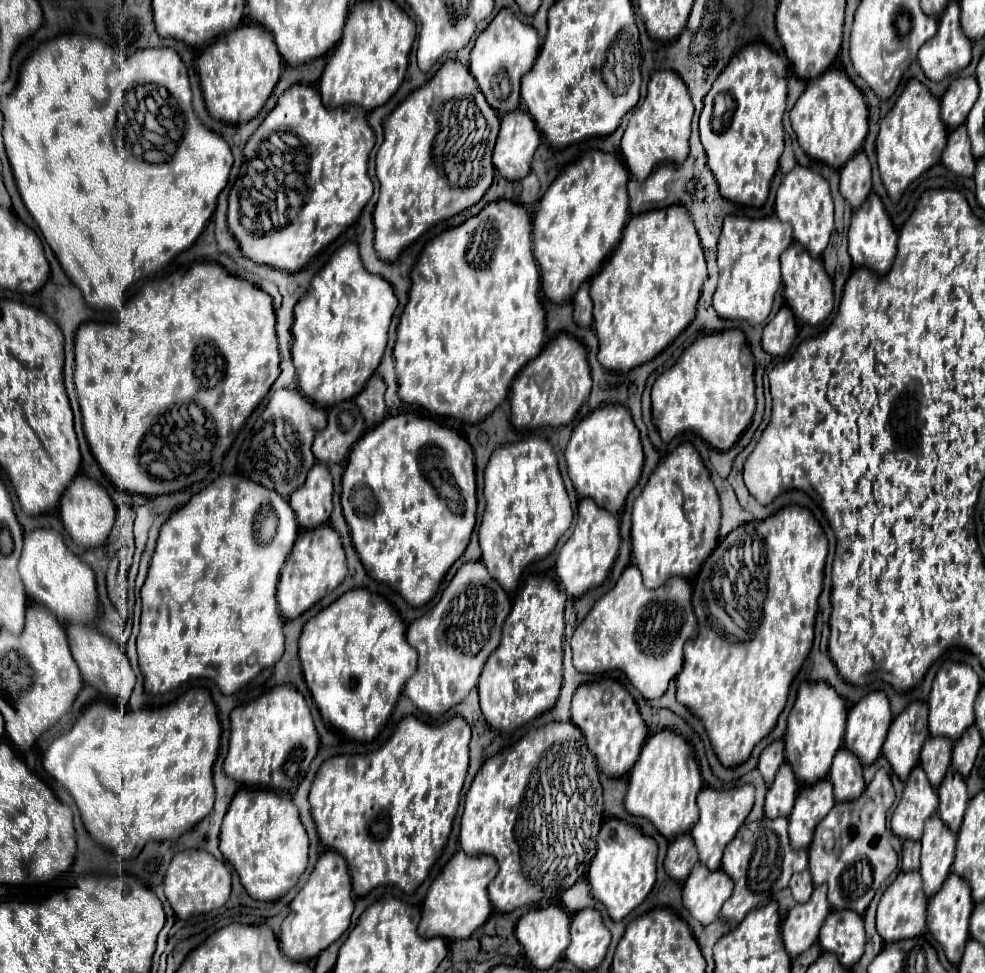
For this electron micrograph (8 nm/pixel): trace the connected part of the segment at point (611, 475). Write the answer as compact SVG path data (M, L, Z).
M605 405L589 413L575 429L565 449L567 473L579 497L593 499L599 507L619 513L629 491L639 483L643 469L643 447L639 429L623 405Z

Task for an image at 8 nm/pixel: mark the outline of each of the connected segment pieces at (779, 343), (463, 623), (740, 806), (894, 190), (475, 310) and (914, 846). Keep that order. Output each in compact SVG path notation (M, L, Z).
M785 305L763 329L761 345L763 345L765 353L769 353L773 357L781 357L789 351L795 337L797 337L797 321L793 317L793 311Z
M481 561L461 565L457 575L453 577L453 581L443 591L439 603L429 611L429 615L419 617L407 629L407 641L419 653L419 665L417 665L417 671L413 673L413 677L409 677L409 681L405 683L405 695L421 711L425 711L429 715L441 715L447 709L459 705L475 689L487 657L497 649L497 645L501 641L501 627L503 627L503 621L509 615L509 611L511 611L509 595L487 573L487 569Z
M743 785L743 787L727 789L727 791L717 791L717 789L711 789L711 787L701 789L701 793L697 795L699 821L691 829L691 837L693 837L695 845L697 845L701 865L705 865L711 871L717 871L721 867L723 849L727 847L727 843L735 837L735 833L739 831L739 827L747 819L749 809L753 807L753 801L755 801L753 785Z
M909 81L899 95L893 109L881 121L881 131L877 137L877 163L881 181L891 197L897 203L909 185L929 167L933 167L945 149L947 127L939 115L939 99L935 99L925 85L919 81Z
M495 201L489 203L477 217L467 219L463 225L455 227L455 229L447 229L443 233L439 233L421 253L419 261L415 263L413 271L411 271L411 291L409 291L409 301L403 309L399 327L397 327L397 343L393 349L393 357L395 357L395 369L397 369L397 381L399 381L399 397L401 401L409 403L409 405L419 405L435 415L443 415L443 417L455 417L461 419L465 423L479 423L483 421L487 415L491 415L509 395L509 387L511 381L517 377L517 373L523 369L523 365L527 365L529 361L533 361L545 343L545 313L541 307L541 299L539 299L539 269L537 263L533 259L533 247L531 247L531 219L525 211L525 207L513 203L513 201Z
M903 841L903 871L917 871L919 869L919 851L921 843L919 841Z

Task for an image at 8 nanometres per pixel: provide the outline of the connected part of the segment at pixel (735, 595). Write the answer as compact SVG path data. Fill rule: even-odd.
M791 505L757 523L755 529L753 523L733 529L733 533L719 541L697 575L693 585L693 609L699 623L699 635L685 643L685 663L677 675L677 701L701 719L723 767L745 763L753 747L777 725L787 703L791 681L813 647L825 557L827 537L821 525L807 509Z

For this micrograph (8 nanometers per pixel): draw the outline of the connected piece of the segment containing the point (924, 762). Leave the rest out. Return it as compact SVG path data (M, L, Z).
M929 737L921 749L921 767L925 769L929 783L937 789L947 773L951 763L951 747L953 743L947 737Z

